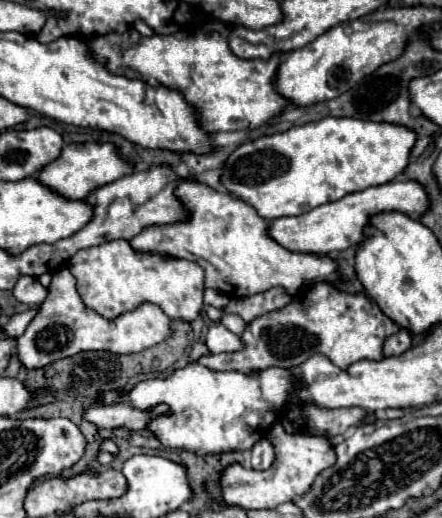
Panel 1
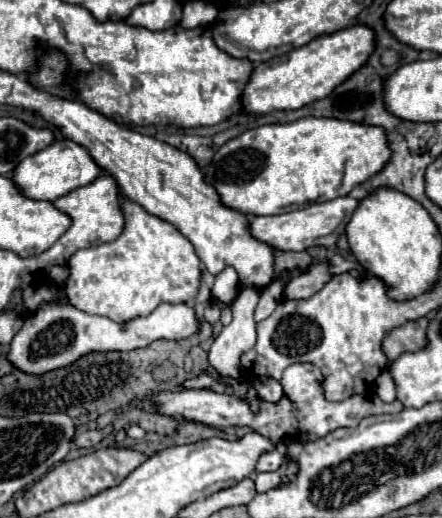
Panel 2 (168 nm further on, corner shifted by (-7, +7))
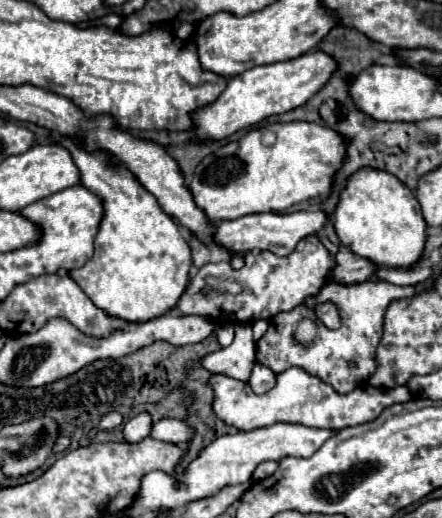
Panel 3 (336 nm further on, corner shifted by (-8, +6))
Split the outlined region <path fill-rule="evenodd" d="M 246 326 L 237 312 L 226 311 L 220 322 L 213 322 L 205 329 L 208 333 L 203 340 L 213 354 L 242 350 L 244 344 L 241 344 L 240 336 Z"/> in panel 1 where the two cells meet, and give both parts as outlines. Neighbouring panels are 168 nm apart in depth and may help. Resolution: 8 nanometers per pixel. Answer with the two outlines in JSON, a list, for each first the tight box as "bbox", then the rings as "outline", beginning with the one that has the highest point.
[{"bbox":[219,311,247,336],"outline":[[[226,311],[219,323],[225,325],[229,331],[233,331],[233,333],[238,334],[238,336],[241,336],[247,326],[246,322],[240,321],[239,314],[234,311]]]},{"bbox":[203,322,244,353],"outline":[[[213,322],[205,331],[208,333],[206,333],[206,338],[203,337],[203,340],[210,353],[234,352],[244,348],[240,336],[229,331],[222,323]]]}]

